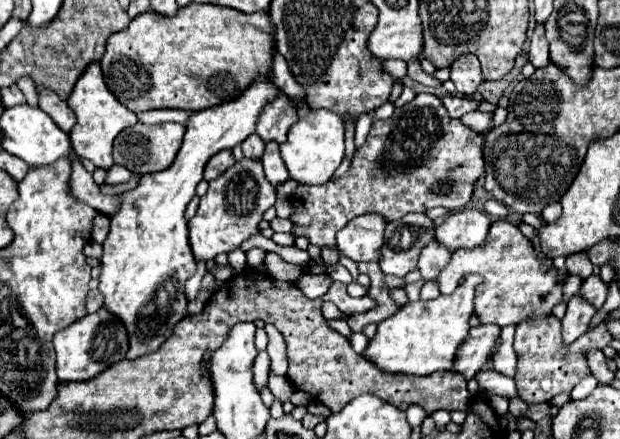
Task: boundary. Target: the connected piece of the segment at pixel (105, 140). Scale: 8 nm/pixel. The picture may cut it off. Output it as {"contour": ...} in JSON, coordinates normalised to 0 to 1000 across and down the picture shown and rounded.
{"contour":[[[150,141],[147,150],[140,150],[140,159],[134,164],[134,173],[124,182],[124,191],[121,191],[121,200],[118,200],[108,237],[121,255],[121,269],[124,269],[118,296],[111,301],[115,333],[118,333],[121,351],[127,360],[147,364],[156,383],[176,387],[185,374],[182,360],[179,360],[179,342],[182,342],[185,310],[195,296],[202,296],[205,287],[221,282],[221,264],[211,251],[205,251],[205,241],[198,241],[176,210],[176,200],[166,187],[166,169],[163,169],[163,155],[160,155],[156,141]]]}

